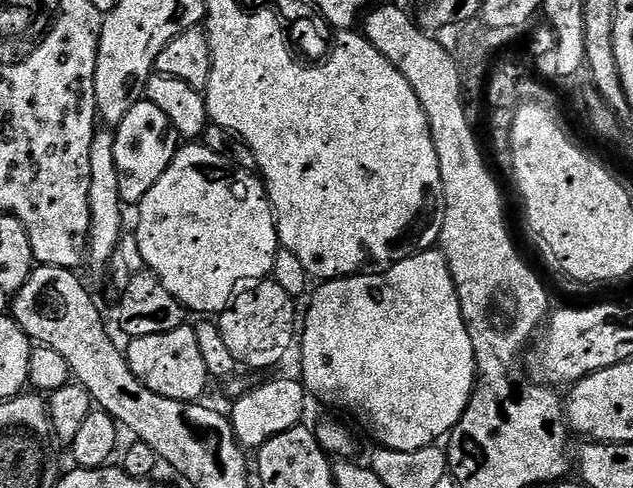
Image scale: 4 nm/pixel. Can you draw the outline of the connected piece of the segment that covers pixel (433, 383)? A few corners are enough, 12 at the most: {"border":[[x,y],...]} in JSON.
{"border":[[442,249],[324,281],[304,391],[384,450],[446,439],[477,389]]}

